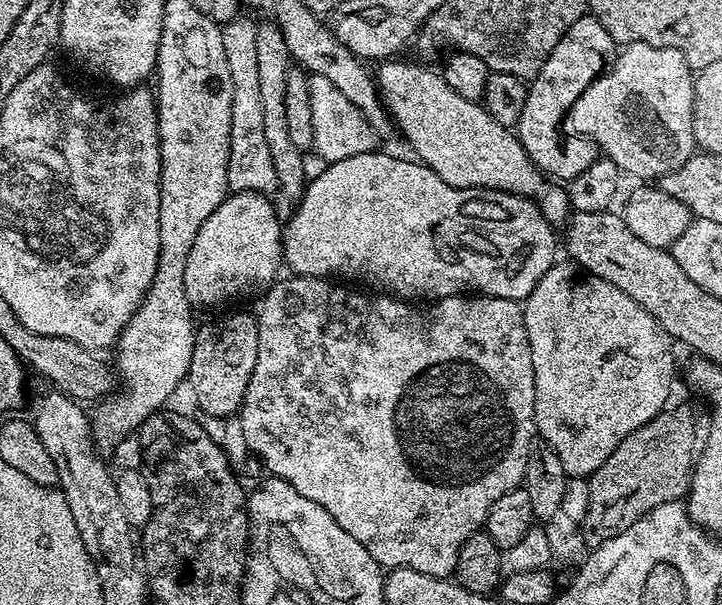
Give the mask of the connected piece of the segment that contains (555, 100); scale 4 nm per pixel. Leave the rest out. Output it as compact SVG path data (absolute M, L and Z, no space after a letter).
M586 14L578 18L578 22L574 22L566 34L562 34L558 46L554 46L550 58L546 58L542 70L528 84L526 106L522 106L522 118L516 123L514 131L526 154L549 177L570 182L598 159L594 141L578 135L573 135L572 140L563 140L560 137L560 123L563 120L565 123L572 111L572 103L605 71L604 56L612 58L617 52L618 45L610 38L610 34L606 34L606 26L602 26L602 22L595 20L591 14Z

